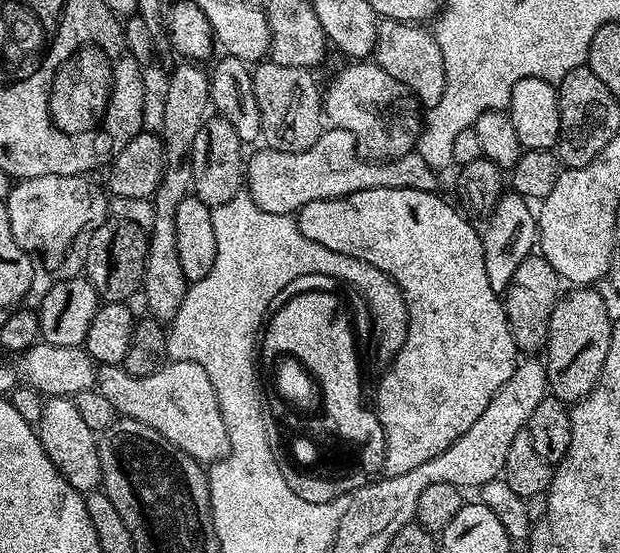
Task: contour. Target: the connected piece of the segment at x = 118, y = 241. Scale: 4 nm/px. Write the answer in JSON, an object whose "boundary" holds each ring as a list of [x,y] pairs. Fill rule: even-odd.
{"boundary":[[[112,217],[106,222],[102,222],[93,232],[93,236],[87,245],[87,260],[85,263],[85,277],[92,286],[95,293],[99,295],[103,302],[126,302],[132,301],[131,297],[140,293],[143,277],[147,271],[147,240],[148,231],[143,230],[135,222],[130,222],[127,218]]]}

